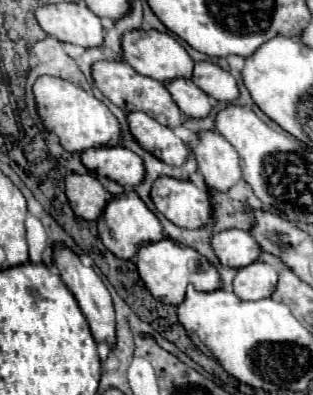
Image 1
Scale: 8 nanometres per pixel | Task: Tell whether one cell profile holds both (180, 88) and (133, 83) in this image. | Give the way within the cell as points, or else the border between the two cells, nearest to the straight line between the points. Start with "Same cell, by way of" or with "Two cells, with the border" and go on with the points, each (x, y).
Two cells, with the border (165, 84), (165, 87), (169, 90), (169, 93), (171, 93), (173, 101), (177, 103), (179, 109), (181, 109), (186, 118)

